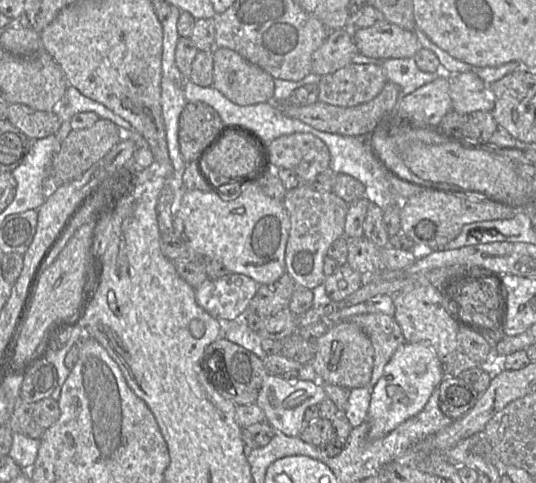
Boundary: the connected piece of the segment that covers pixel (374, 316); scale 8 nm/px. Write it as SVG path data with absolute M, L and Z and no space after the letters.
M383 313L358 314L347 320L358 325L372 342L374 366L369 387L373 387L397 348L406 342L403 332L394 316Z

